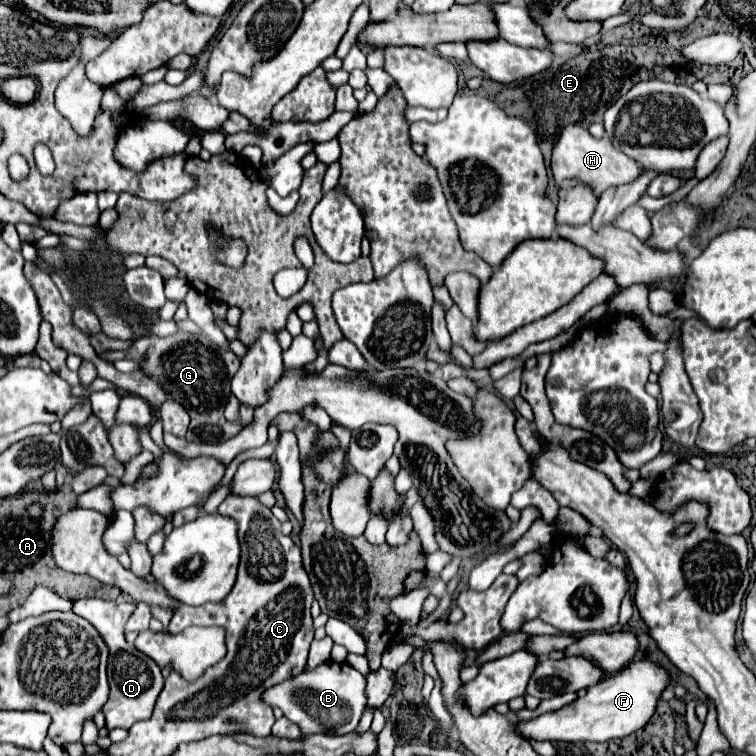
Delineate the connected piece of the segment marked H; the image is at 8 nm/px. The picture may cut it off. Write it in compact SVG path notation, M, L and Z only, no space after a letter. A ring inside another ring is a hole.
M568 125L554 149L552 149L552 159L550 159L550 169L554 173L554 181L558 187L564 185L576 185L576 183L590 183L594 185L596 193L602 193L608 187L630 183L640 175L640 165L634 159L628 159L622 151L616 151L612 143L608 143L608 137L594 139L584 127L580 125Z

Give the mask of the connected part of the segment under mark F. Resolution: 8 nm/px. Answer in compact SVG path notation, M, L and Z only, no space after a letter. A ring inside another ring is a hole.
M634 661L626 665L620 673L614 673L612 677L590 687L584 697L578 697L568 707L542 715L540 719L518 723L518 731L526 739L532 737L540 741L566 741L566 743L610 741L626 737L650 721L650 717L656 711L658 699L662 697L668 685L670 685L670 673L664 667L652 661Z

